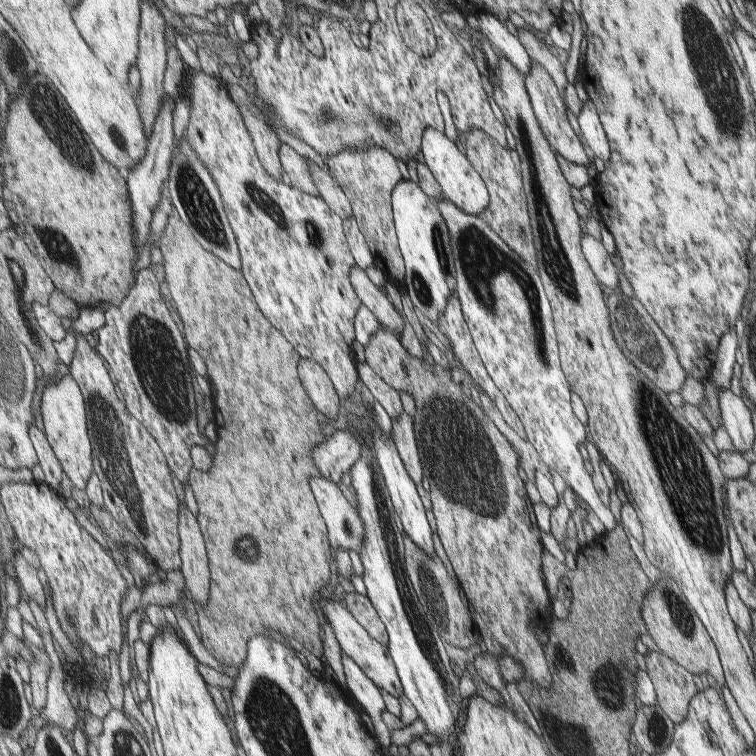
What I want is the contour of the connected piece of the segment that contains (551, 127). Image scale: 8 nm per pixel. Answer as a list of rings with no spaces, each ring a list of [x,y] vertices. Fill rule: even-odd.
[[[532,61],[529,64],[528,73],[524,75],[523,80],[533,114],[535,114],[537,124],[539,124],[539,130],[543,132],[545,140],[549,142],[549,148],[551,148],[554,154],[563,156],[567,162],[572,162],[573,164],[577,164],[577,166],[585,166],[585,168],[587,168],[591,160],[585,156],[583,146],[579,144],[577,136],[573,134],[571,126],[567,124],[565,108],[563,108],[563,102],[561,102],[561,92],[558,90],[554,79],[547,74],[547,70],[545,70],[541,64]]]

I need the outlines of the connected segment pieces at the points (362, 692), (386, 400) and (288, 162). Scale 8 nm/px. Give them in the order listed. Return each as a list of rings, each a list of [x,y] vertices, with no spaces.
[[[341,653],[341,664],[345,675],[345,690],[351,694],[353,702],[359,704],[367,713],[379,744],[382,744],[383,748],[387,748],[390,738],[389,731],[381,719],[385,706],[379,695],[379,689],[359,670],[355,662],[343,653]]]
[[[366,362],[357,364],[357,374],[359,374],[359,380],[361,380],[365,388],[369,390],[371,396],[379,402],[379,405],[385,410],[390,420],[395,420],[395,418],[403,412],[397,392],[395,392],[391,386],[387,386],[387,384],[367,366]]]
[[[281,143],[278,150],[278,159],[281,170],[287,174],[289,184],[298,188],[301,192],[306,192],[309,196],[318,196],[317,188],[311,182],[309,170],[307,170],[306,160],[286,143]]]

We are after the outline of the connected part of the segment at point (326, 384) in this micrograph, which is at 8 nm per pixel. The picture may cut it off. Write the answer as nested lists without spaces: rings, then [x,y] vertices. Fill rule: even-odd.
[[[301,359],[298,363],[298,377],[317,412],[324,416],[325,421],[333,422],[339,412],[340,399],[322,365],[313,360]]]

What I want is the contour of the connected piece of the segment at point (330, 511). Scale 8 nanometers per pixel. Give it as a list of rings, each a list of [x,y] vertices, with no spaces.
[[[321,476],[311,479],[310,489],[325,521],[331,550],[338,548],[357,553],[363,542],[363,526],[357,516],[357,509],[349,505],[337,484]]]

